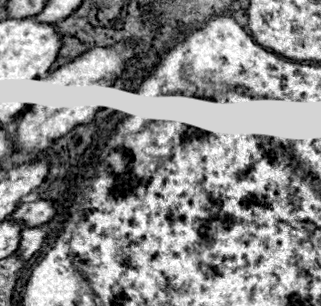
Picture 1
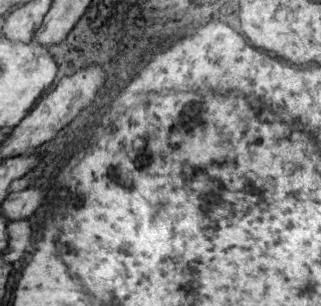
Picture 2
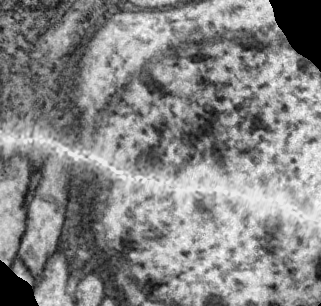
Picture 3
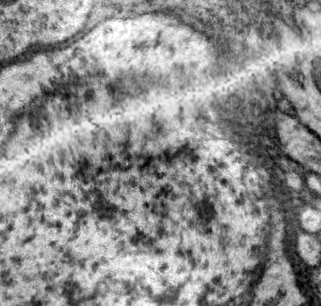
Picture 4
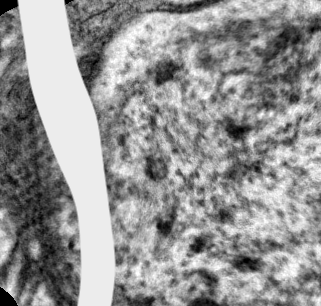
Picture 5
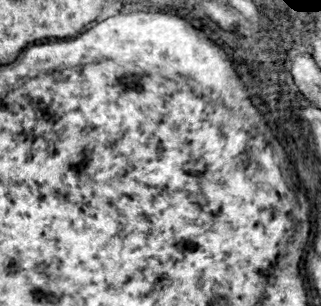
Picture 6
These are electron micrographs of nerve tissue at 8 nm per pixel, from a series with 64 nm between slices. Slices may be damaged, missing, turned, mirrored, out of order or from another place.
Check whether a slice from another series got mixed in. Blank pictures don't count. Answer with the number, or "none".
none

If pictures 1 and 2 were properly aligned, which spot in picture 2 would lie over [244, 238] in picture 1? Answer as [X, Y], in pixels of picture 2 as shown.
[249, 224]

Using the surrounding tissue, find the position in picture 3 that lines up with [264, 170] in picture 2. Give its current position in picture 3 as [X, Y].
[238, 96]

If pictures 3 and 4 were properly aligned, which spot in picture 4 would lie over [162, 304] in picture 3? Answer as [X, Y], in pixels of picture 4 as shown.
[254, 268]

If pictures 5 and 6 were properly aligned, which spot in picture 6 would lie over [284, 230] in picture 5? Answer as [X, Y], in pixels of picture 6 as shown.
[108, 273]

